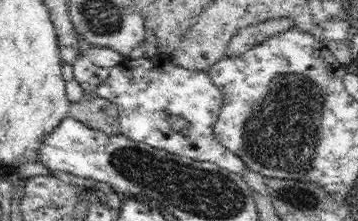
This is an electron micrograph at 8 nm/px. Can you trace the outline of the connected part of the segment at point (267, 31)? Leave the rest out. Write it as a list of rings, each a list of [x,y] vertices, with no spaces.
[[[282,17],[271,18],[266,22],[250,24],[246,28],[240,28],[228,42],[225,55],[230,56],[230,58],[238,58],[260,41],[266,40],[275,34],[280,34],[280,32],[292,27],[294,27],[294,19]]]

